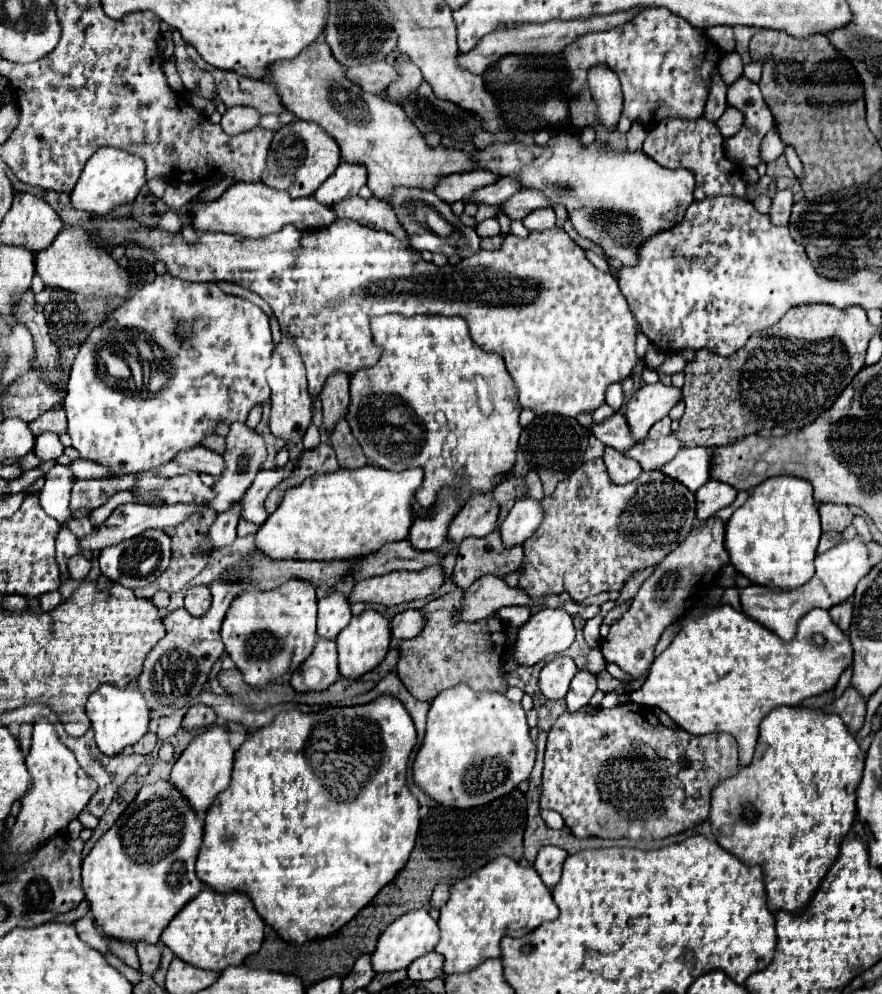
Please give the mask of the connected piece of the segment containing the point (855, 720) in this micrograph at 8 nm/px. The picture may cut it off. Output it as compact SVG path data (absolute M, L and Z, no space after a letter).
M850 685L836 701L834 713L838 713L852 733L858 733L866 721L866 699Z

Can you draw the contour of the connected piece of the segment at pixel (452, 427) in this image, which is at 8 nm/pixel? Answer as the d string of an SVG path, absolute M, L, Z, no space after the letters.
M390 313L390 315L372 317L370 319L370 329L372 329L372 341L374 341L374 345L378 345L382 349L382 355L380 355L376 365L358 369L350 375L350 405L348 405L348 413L346 413L346 421L352 429L352 433L356 435L356 439L360 441L368 461L372 461L378 467L386 467L386 469L394 469L394 471L402 471L406 467L422 467L424 469L424 483L418 489L416 501L424 509L430 507L430 503L434 503L434 499L438 499L438 491L446 485L466 487L466 493L470 495L472 491L486 491L486 487L492 487L494 479L498 479L498 475L508 475L514 461L516 461L518 437L520 437L522 429L518 425L518 415L520 415L518 397L514 395L514 383L510 383L510 375L504 367L504 359L498 353L484 351L470 337L468 325L462 317L444 317L444 315L404 317L404 315L398 315L398 313Z

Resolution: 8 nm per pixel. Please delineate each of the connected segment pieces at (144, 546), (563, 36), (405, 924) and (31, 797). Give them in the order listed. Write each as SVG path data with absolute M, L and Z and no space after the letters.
M162 529L144 531L142 535L134 539L126 539L124 543L102 549L100 551L100 571L104 577L112 579L114 583L120 583L122 587L128 587L128 589L146 587L152 581L156 581L162 571L168 569L170 557L172 557L170 547L172 547L172 539L166 531Z
M618 11L614 15L600 15L594 19L572 19L572 21L550 21L550 23L524 23L524 25L512 25L512 27L498 27L496 31L488 33L486 37L482 37L482 43L478 43L478 47L474 47L474 51L460 55L458 61L462 63L462 67L470 69L476 75L482 75L484 69L490 63L500 61L504 55L522 55L522 53L560 53L562 47L566 43L570 43L570 39L578 39L578 35L584 35L586 31L608 31L612 27L618 27L622 23L626 23L626 19L632 19L638 11Z
M414 909L404 913L402 917L398 917L394 923L388 925L388 929L380 935L378 939L378 947L372 953L372 967L382 973L382 971L398 971L398 969L406 969L414 959L430 953L436 943L440 941L440 927L438 923L430 917L428 909Z
M44 717L34 721L32 745L26 755L26 765L32 777L32 785L22 797L22 807L12 829L10 845L16 857L26 857L32 847L44 843L58 831L64 831L68 823L78 817L78 813L86 807L86 803L96 791L94 781L82 771L74 753L60 741L54 725Z

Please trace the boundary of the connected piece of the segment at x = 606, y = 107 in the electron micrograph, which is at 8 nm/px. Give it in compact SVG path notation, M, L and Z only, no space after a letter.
M596 67L588 75L588 85L592 91L592 99L596 103L598 123L604 125L606 131L612 131L618 125L622 111L622 91L618 75L608 67Z

